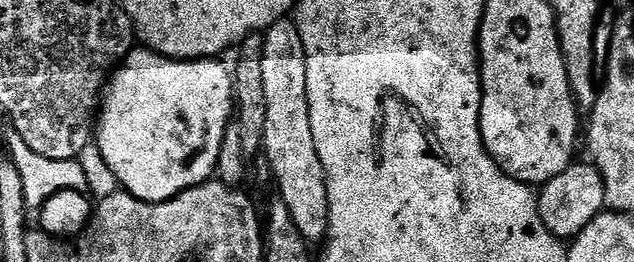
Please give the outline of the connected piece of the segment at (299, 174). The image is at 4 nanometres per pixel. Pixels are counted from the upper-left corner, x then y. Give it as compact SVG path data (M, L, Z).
M290 17L267 27L263 34L263 59L261 73L265 76L265 132L262 153L265 155L270 173L279 181L281 200L289 208L301 236L308 243L322 243L327 236L329 216L329 192L327 173L317 154L317 144L313 144L313 124L309 124L309 100L307 99L307 57L301 44L301 32Z

